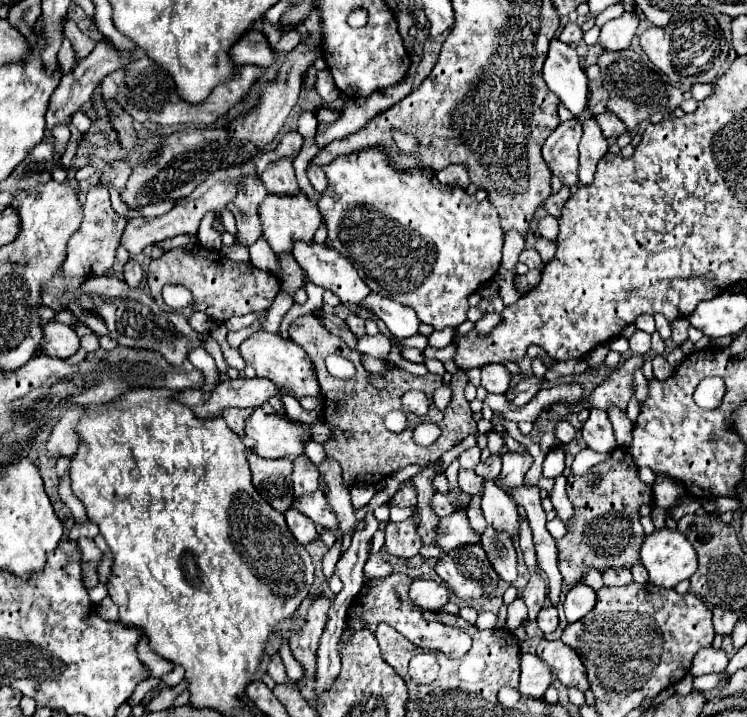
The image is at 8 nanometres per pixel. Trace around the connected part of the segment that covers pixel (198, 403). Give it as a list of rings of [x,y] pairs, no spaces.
[[[236,378],[220,382],[208,400],[202,400],[204,394],[200,390],[184,390],[178,400],[192,408],[198,418],[216,418],[226,408],[260,408],[268,398],[278,396],[280,390],[276,384],[264,378]]]

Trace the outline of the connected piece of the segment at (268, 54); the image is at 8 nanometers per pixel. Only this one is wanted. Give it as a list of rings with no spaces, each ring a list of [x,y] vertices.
[[[250,28],[248,32],[244,32],[244,36],[240,36],[240,40],[236,40],[230,56],[234,64],[252,64],[260,68],[266,68],[276,60],[264,34],[256,28]]]

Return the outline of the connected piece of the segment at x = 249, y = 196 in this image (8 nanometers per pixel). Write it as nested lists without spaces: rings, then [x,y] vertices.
[[[250,172],[246,176],[242,174],[238,178],[236,198],[232,200],[232,204],[228,204],[238,224],[238,244],[248,246],[256,242],[256,238],[260,238],[262,224],[258,216],[258,206],[266,194],[268,190],[264,188],[264,184],[260,184],[260,176],[256,172]]]

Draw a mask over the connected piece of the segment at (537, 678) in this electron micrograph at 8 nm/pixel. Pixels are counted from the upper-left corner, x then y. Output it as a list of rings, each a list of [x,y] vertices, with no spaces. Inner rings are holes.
[[[536,654],[520,656],[520,694],[530,698],[542,698],[552,684],[552,672]]]

